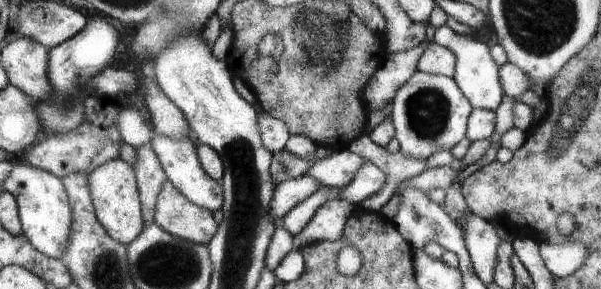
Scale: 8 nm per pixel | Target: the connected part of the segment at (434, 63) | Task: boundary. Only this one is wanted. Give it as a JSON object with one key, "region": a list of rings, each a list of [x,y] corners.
{"region":[[[432,25],[426,29],[427,46],[416,64],[416,69],[418,72],[453,78],[456,73],[457,56],[435,41],[435,31],[436,28]]]}

